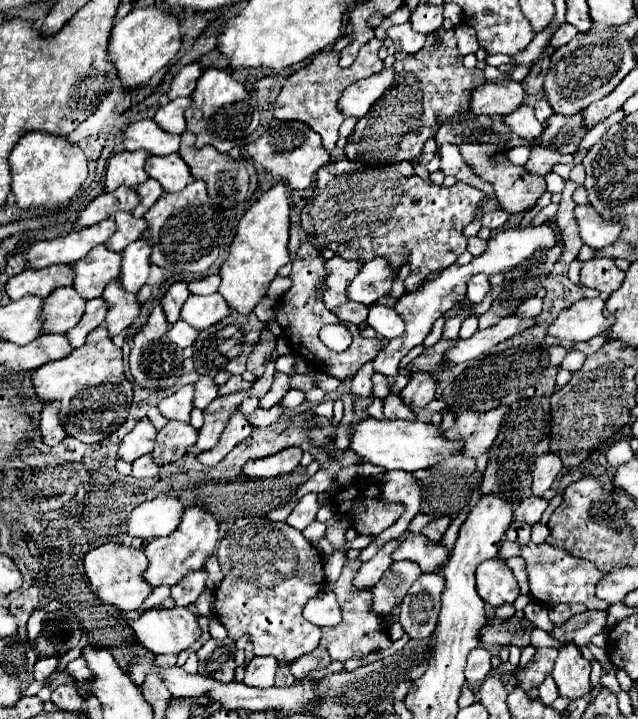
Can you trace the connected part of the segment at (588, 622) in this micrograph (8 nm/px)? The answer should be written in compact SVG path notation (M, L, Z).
M586 610L574 618L570 618L564 626L554 626L554 638L560 642L574 642L576 646L586 646L590 638L602 632L606 626L606 612Z

